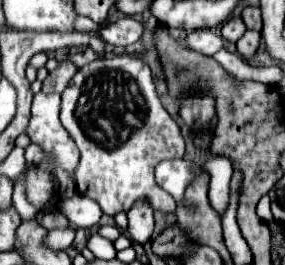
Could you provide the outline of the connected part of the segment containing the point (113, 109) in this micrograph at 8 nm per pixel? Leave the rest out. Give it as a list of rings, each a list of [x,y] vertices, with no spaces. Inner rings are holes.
[[[115,56],[115,58],[97,58],[95,62],[79,68],[73,76],[69,88],[61,94],[61,124],[71,134],[75,144],[81,150],[81,162],[75,172],[77,190],[93,198],[101,210],[109,216],[119,212],[129,212],[139,198],[147,198],[153,210],[163,214],[173,214],[177,204],[163,192],[153,180],[153,168],[169,158],[181,158],[185,154],[185,142],[179,132],[179,126],[161,106],[155,84],[151,78],[149,66],[141,58],[133,56]]]

